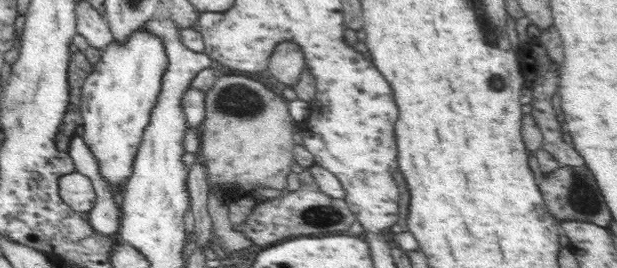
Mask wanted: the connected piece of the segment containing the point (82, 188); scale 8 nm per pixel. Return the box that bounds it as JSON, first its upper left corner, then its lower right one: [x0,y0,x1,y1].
[57,171,96,215]

